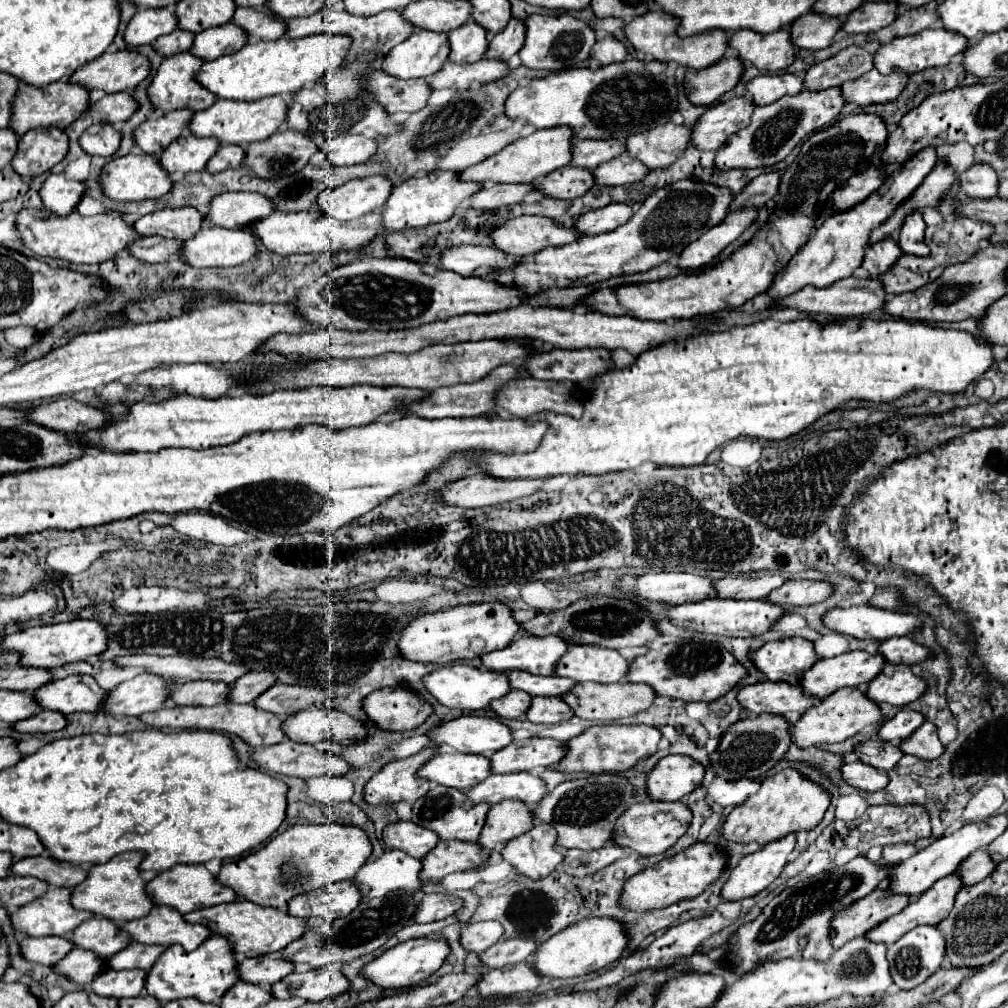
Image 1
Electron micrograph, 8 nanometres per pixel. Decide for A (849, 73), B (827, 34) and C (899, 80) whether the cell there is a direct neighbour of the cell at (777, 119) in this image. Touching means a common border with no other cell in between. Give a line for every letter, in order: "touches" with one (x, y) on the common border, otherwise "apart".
A: touches (820, 90)
B: apart
C: touches (842, 94)

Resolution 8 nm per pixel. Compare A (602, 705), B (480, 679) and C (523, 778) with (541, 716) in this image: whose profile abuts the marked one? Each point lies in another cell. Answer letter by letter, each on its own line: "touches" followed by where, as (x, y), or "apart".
A: touches (567, 705)
B: apart
C: apart

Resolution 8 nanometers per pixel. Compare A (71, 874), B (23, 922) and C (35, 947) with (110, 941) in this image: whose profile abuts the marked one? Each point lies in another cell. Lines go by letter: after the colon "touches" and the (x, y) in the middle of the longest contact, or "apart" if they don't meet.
A: apart
B: touches (79, 924)
C: touches (70, 941)

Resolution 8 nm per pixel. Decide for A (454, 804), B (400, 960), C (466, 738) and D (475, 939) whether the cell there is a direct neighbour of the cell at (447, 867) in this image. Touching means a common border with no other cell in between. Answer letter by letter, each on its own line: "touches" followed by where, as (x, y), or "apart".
A: touches (458, 840)
B: apart
C: apart
D: apart

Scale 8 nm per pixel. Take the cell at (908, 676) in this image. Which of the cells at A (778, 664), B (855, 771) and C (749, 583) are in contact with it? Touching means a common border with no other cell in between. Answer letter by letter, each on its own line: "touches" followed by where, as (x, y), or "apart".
A: apart
B: apart
C: apart

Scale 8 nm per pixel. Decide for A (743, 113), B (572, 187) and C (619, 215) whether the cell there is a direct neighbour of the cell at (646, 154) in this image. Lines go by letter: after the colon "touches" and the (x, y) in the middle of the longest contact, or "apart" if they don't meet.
A: touches (690, 135)
B: apart
C: apart

